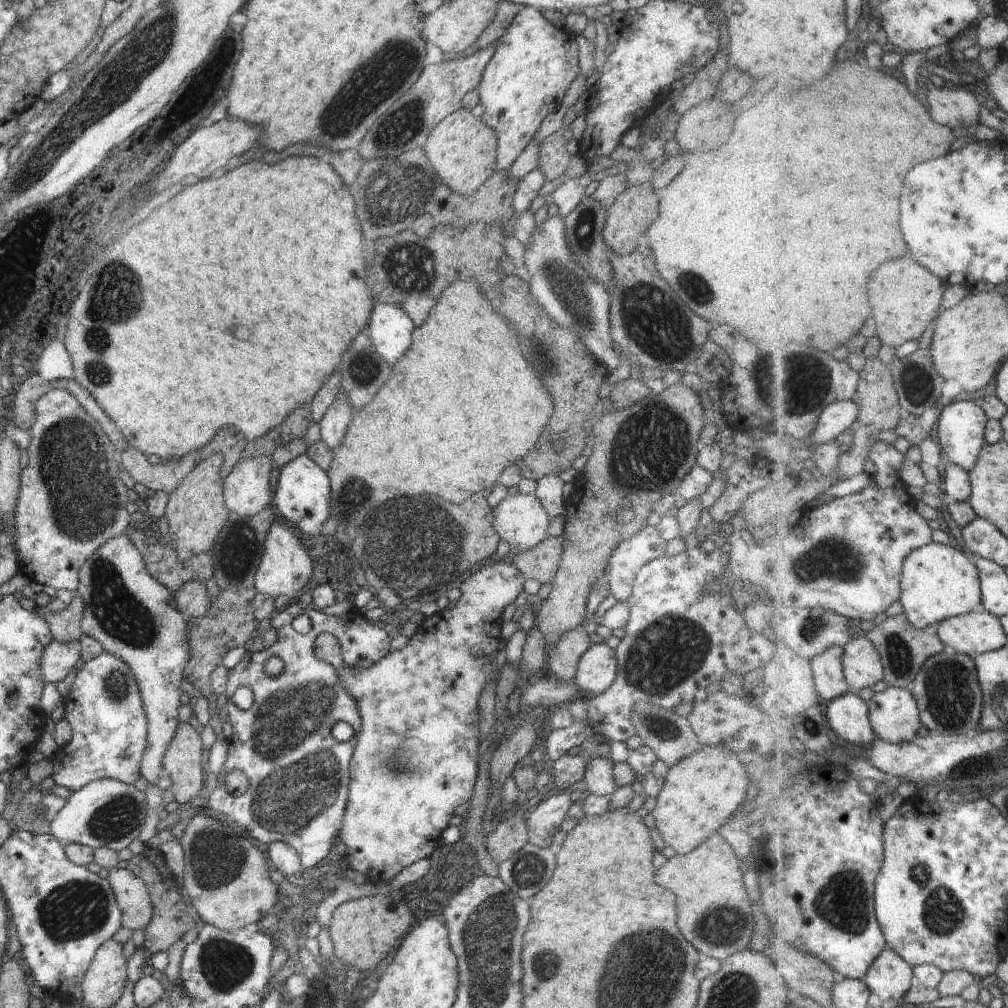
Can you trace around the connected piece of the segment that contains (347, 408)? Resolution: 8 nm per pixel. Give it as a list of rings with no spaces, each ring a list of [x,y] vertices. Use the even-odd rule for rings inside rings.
[[[340,392],[319,422],[320,439],[330,450],[336,450],[352,421],[352,406],[346,394]]]

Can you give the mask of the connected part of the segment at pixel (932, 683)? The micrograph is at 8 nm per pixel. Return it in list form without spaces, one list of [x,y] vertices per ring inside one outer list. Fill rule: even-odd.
[[[948,647],[943,654],[933,657],[924,666],[920,675],[911,688],[916,699],[919,700],[923,724],[929,730],[935,730],[948,735],[973,735],[980,732],[985,710],[985,695],[983,684],[980,681],[979,667],[976,658],[960,653],[954,648]]]

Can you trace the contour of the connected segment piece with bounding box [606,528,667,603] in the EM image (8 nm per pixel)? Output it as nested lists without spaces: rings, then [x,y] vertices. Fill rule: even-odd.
[[[644,528],[642,532],[620,542],[608,560],[606,576],[609,594],[617,601],[626,603],[640,568],[646,562],[662,557],[666,544],[667,540],[660,537],[656,528]]]

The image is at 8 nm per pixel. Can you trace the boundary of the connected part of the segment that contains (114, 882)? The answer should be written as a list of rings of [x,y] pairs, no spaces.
[[[112,868],[107,877],[122,914],[122,928],[144,930],[152,920],[152,900],[144,882],[127,869]]]

